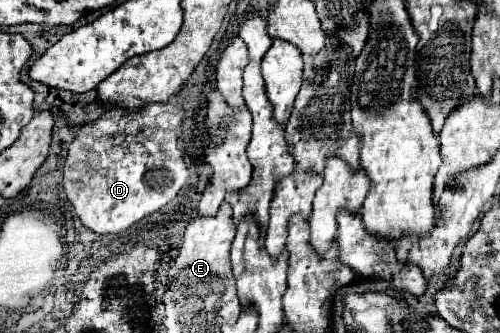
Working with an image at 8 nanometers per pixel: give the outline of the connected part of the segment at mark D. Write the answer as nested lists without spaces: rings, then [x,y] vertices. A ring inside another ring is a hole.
[[[159,103],[159,105],[145,105],[137,113],[127,113],[125,109],[107,109],[97,121],[87,123],[87,125],[83,125],[77,131],[77,137],[69,145],[69,155],[67,155],[65,169],[63,169],[63,195],[73,205],[75,215],[81,219],[81,223],[87,229],[91,229],[95,233],[121,233],[127,227],[131,227],[133,223],[137,223],[139,219],[143,219],[145,215],[159,211],[163,205],[167,205],[179,193],[181,187],[187,185],[189,171],[185,167],[185,161],[183,161],[183,155],[181,155],[181,147],[179,147],[179,141],[181,141],[181,125],[183,125],[183,109],[177,109],[173,103]]]

